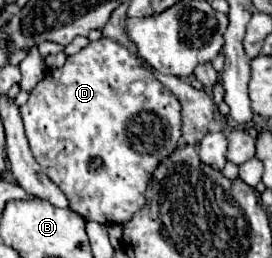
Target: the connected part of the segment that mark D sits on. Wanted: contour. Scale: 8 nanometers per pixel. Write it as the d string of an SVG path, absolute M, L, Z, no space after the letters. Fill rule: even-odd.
M101 37L79 53L67 57L61 69L47 71L29 93L29 101L21 107L21 117L31 153L43 173L59 185L75 213L85 221L97 221L103 225L127 223L145 205L145 191L153 171L177 149L183 125L179 99L167 91L147 67L143 67L135 53L107 37ZM133 81L145 83L141 95L129 93L127 87Z

